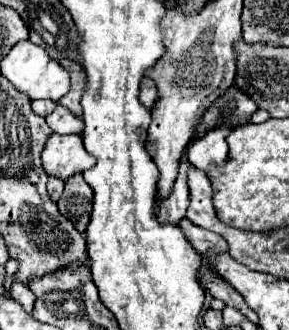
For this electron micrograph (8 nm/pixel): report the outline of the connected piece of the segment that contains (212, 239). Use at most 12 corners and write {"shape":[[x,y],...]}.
{"shape":[[187,217],[179,227],[199,253],[207,249],[227,251],[219,235],[191,223]]}

